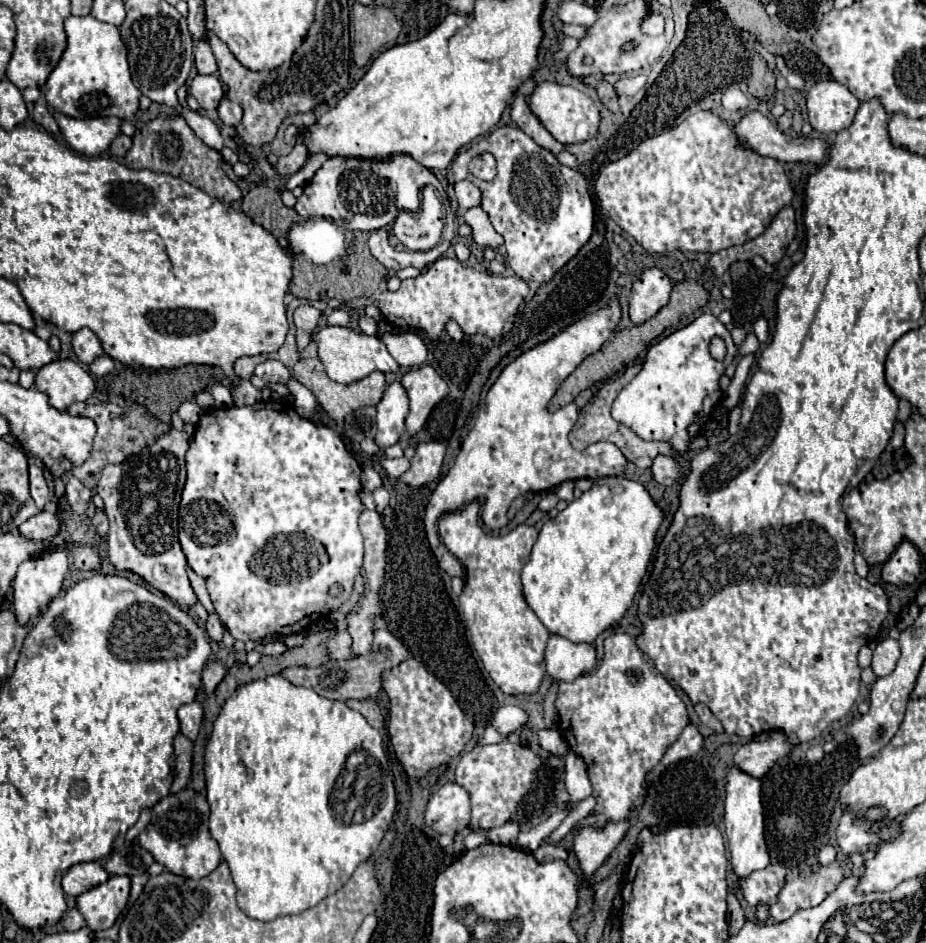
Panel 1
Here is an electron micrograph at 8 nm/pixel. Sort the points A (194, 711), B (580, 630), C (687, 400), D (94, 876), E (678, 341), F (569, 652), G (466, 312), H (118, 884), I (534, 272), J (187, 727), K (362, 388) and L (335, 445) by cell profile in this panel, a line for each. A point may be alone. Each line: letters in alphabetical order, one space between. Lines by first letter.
A J
B
C E
D
F
G
H
I
K
L

